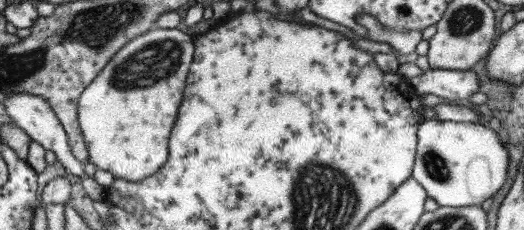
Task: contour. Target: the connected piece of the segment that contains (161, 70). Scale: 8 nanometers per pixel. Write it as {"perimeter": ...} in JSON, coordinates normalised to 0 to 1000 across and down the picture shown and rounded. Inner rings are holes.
{"perimeter":[[[292,117],[246,178],[246,204],[223,217],[216,274],[206,274],[177,343],[177,378],[155,413],[155,570],[162,570],[160,622],[170,622],[168,696],[183,735],[265,791],[311,717],[321,674],[323,570],[366,265],[368,165],[336,122]]]}

